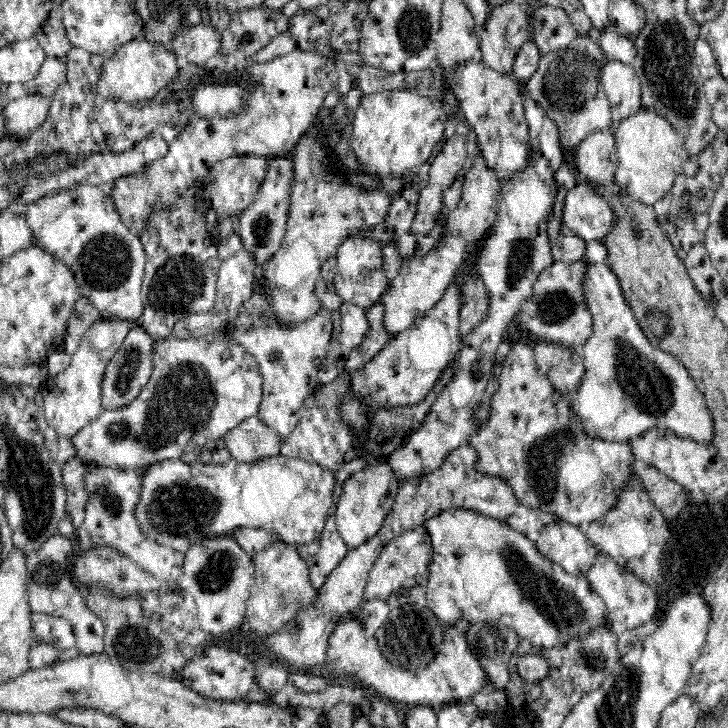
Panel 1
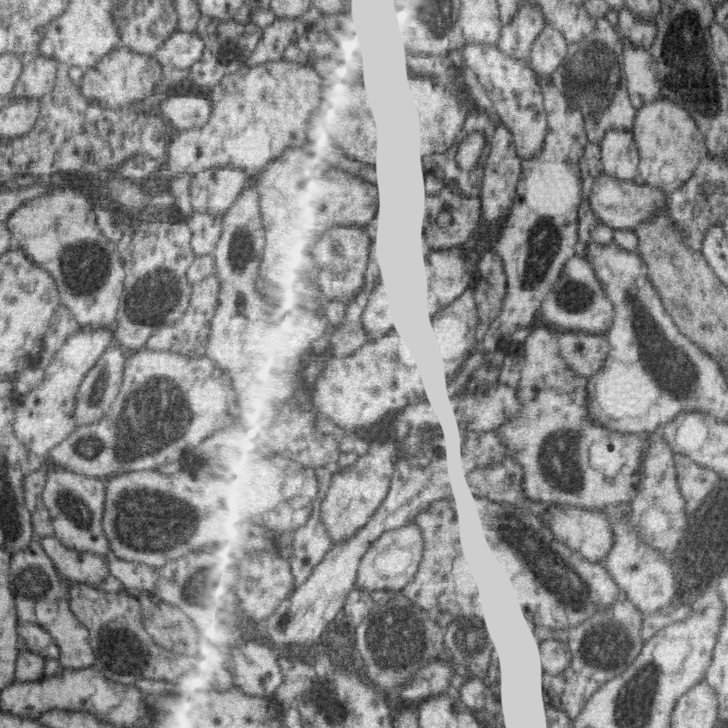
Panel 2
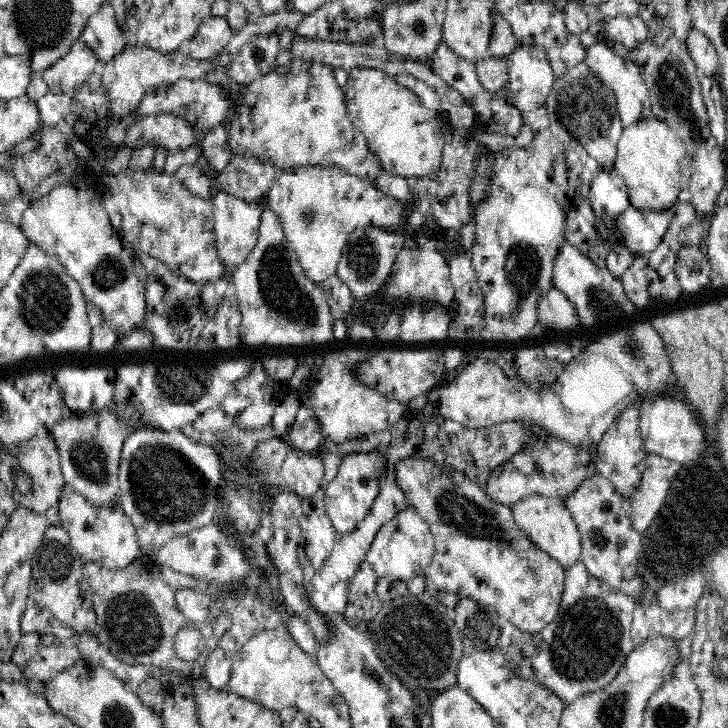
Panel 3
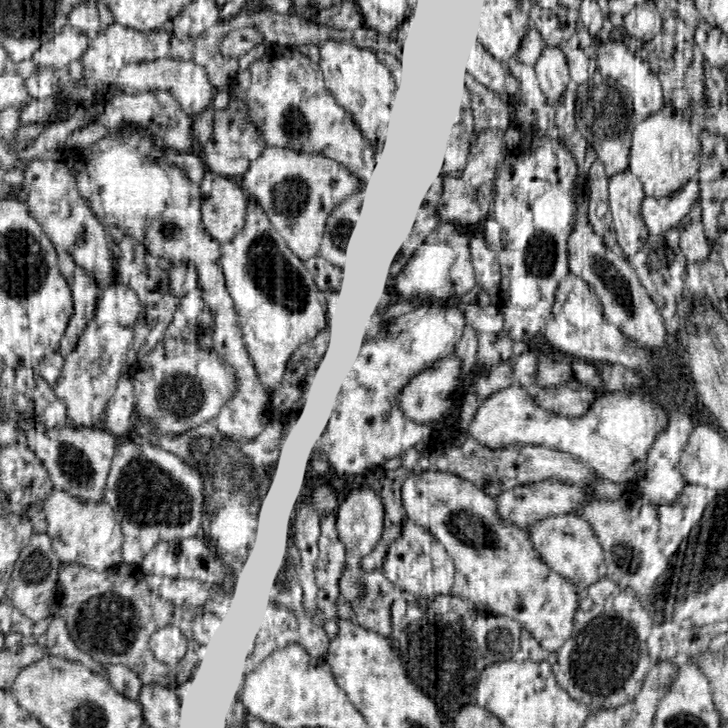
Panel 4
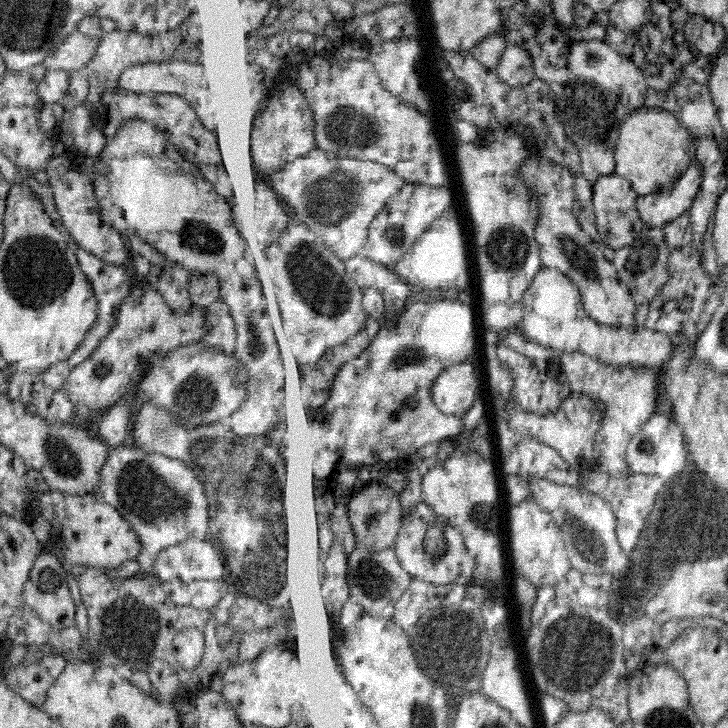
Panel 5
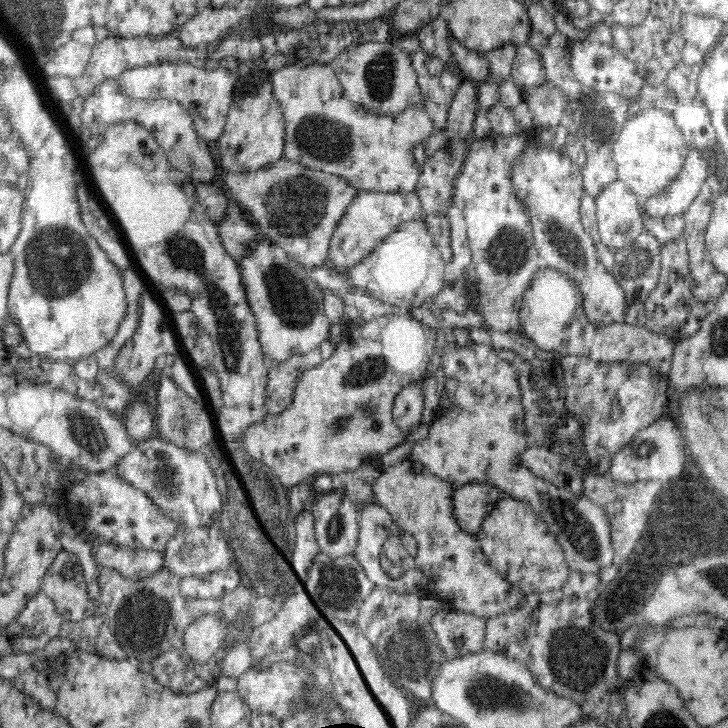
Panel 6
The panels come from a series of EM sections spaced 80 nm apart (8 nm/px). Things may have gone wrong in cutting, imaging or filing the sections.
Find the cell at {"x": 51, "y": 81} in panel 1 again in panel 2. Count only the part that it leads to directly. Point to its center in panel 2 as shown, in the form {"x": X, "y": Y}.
{"x": 40, "y": 74}

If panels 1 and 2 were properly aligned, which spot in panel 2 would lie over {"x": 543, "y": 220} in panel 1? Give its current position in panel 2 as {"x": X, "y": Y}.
{"x": 564, "y": 208}

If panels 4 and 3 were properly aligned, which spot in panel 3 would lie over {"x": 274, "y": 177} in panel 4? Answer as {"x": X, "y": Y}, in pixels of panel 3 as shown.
{"x": 293, "y": 195}

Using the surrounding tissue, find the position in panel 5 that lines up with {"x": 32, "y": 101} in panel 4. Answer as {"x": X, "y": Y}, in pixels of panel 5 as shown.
{"x": 36, "y": 109}

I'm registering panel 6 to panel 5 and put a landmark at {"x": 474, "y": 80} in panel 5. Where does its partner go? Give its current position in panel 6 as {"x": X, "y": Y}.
{"x": 488, "y": 80}

